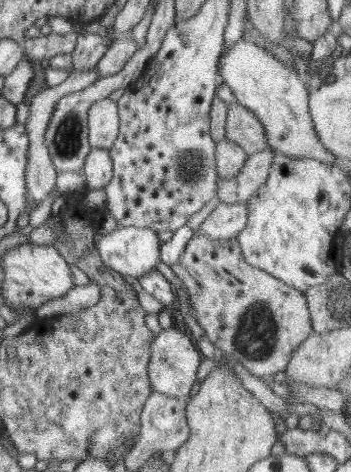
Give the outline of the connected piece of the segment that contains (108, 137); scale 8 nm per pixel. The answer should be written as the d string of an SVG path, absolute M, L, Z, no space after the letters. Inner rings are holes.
M102 98L88 110L89 144L92 148L109 150L119 134L117 101Z

